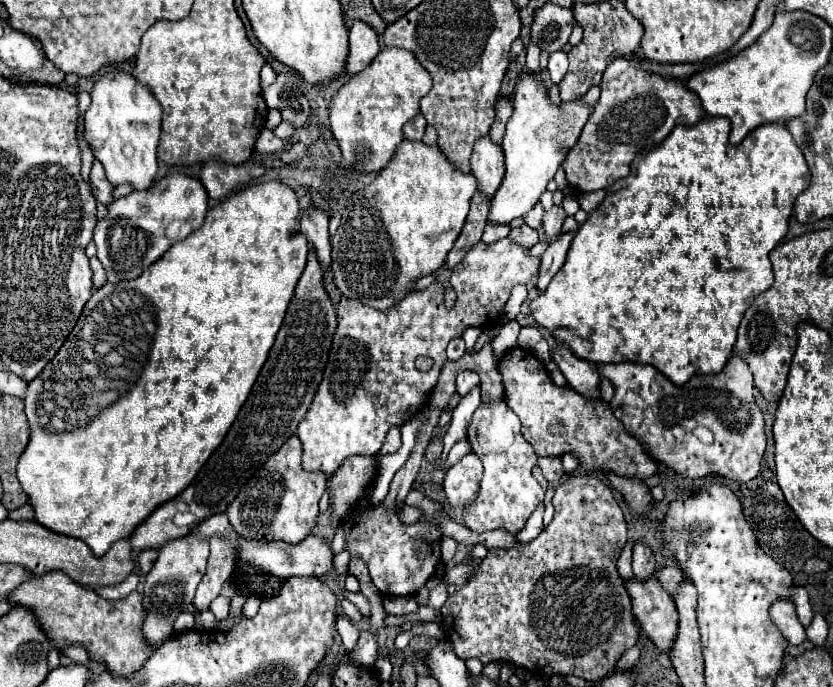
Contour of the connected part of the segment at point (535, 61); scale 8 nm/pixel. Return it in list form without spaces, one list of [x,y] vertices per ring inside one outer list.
[[[530,41],[527,47],[525,66],[528,72],[534,73],[540,71],[539,64],[540,53],[541,53],[540,48],[534,42]]]

